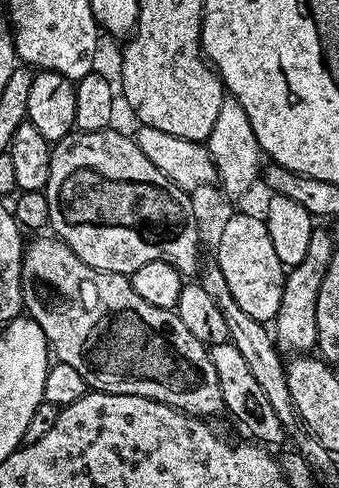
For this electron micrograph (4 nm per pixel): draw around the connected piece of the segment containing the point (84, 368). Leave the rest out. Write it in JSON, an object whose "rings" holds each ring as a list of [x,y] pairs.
{"rings":[[[45,236],[34,237],[37,239],[26,245],[21,259],[21,301],[28,317],[43,328],[43,336],[47,336],[56,361],[71,364],[71,368],[83,376],[86,387],[93,390],[143,396],[194,416],[222,413],[219,376],[215,376],[209,347],[191,336],[176,312],[147,304],[147,300],[135,292],[132,281],[126,275],[96,270],[83,264],[83,260],[79,260],[79,256],[75,256],[75,252],[71,252],[69,245],[60,238],[41,237]]]}

